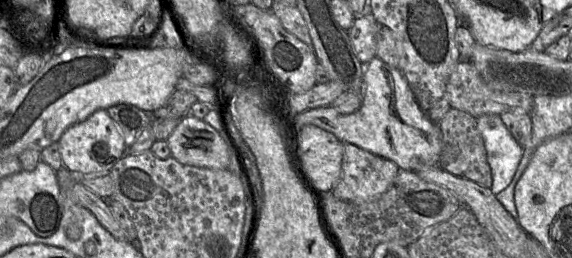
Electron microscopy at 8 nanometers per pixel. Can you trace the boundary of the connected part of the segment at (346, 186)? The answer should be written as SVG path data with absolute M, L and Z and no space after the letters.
M343 143L341 175L331 193L345 201L373 200L387 190L399 170L389 159Z

